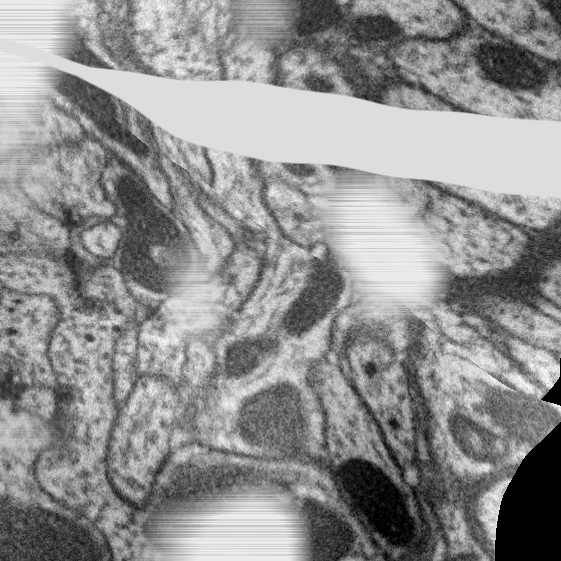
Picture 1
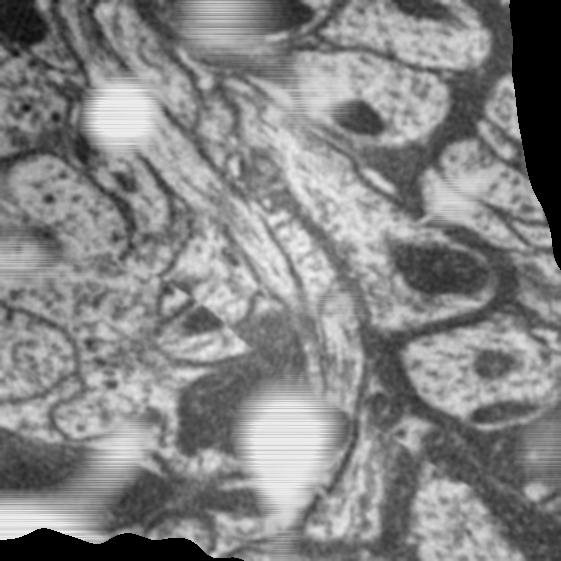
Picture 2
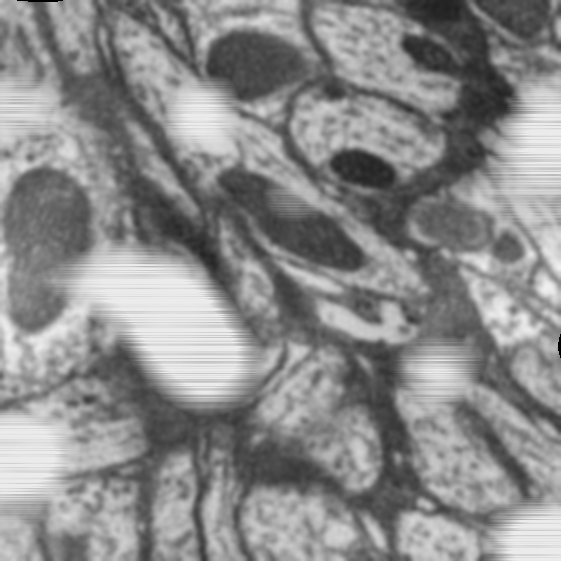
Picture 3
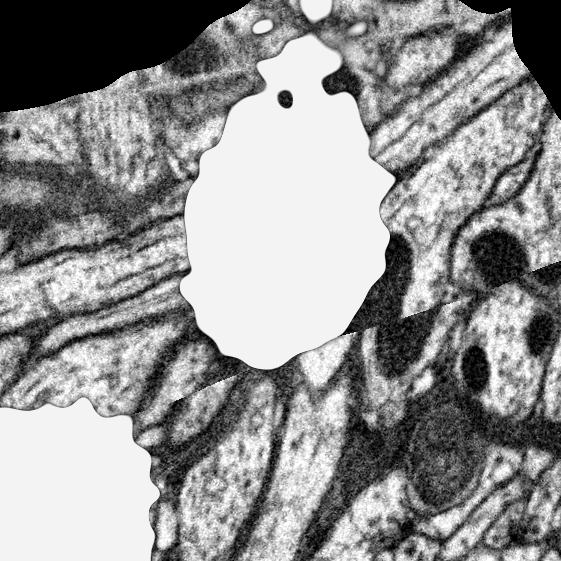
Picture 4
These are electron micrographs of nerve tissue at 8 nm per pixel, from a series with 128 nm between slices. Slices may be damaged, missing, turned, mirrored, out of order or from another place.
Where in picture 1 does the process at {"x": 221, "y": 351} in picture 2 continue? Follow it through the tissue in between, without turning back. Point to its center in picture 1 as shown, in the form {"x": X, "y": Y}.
{"x": 263, "y": 399}

